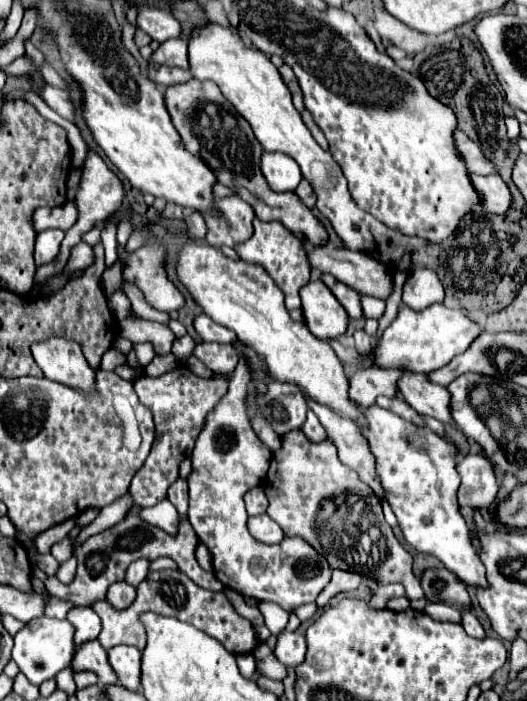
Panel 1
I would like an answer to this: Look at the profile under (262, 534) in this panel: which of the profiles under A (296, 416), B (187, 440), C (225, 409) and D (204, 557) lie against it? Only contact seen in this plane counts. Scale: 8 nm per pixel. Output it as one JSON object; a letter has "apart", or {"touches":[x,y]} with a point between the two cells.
{"A":"apart","B":"apart","C":{"touches":[257,539]},"D":"apart"}

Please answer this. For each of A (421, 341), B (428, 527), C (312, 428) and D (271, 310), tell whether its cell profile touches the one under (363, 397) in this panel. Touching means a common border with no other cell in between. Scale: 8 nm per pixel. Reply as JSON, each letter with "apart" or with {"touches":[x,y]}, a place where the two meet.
{"A":{"touches":[387,369]},"B":{"touches":[367,406]},"C":"apart","D":{"touches":[349,397]}}

